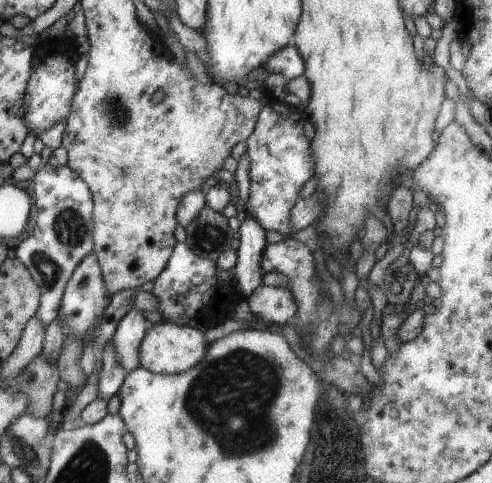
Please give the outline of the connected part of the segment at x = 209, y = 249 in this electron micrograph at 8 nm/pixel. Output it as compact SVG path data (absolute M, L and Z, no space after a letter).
M203 206L197 218L184 226L185 244L195 253L215 262L217 257L234 246L234 231L227 225L227 218L221 212Z

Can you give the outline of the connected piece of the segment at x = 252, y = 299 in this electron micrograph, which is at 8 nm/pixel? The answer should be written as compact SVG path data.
M259 284L246 299L249 312L257 322L281 325L295 314L296 302L288 288Z

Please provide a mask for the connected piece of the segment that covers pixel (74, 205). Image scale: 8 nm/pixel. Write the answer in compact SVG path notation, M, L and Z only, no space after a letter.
M66 164L43 166L31 177L31 196L35 205L35 226L27 238L11 254L29 269L33 282L39 288L37 320L47 326L58 317L61 297L75 265L93 250L92 198L87 184Z

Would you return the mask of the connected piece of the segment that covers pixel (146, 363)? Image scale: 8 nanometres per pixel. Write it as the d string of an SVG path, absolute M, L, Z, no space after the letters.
M167 321L150 324L140 342L139 366L159 374L171 375L185 372L187 368L197 364L203 358L203 352L207 350L208 343L203 333L186 324L179 325Z

